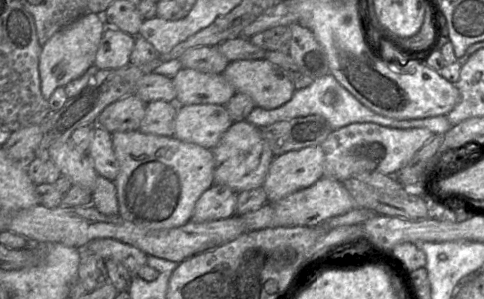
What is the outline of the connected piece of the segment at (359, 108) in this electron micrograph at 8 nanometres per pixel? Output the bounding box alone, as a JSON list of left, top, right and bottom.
[246,73,451,135]

